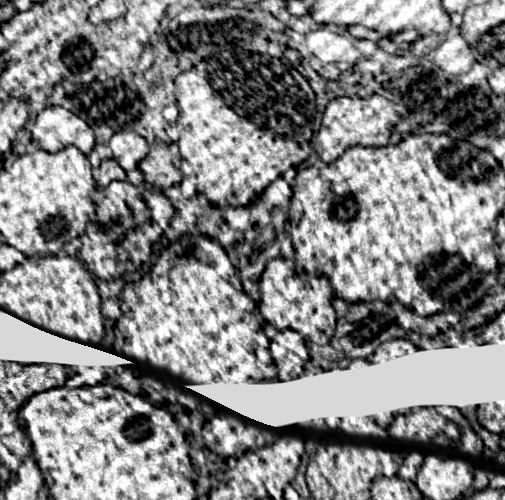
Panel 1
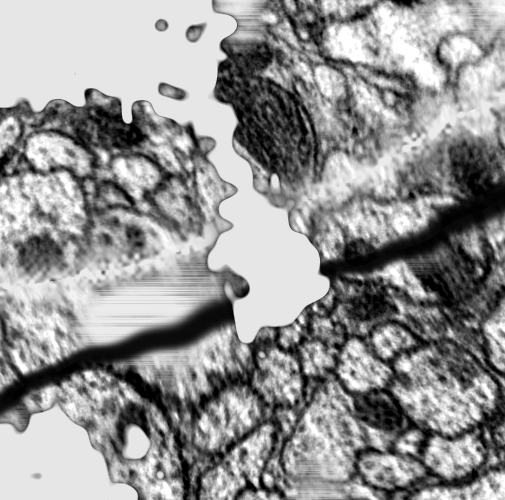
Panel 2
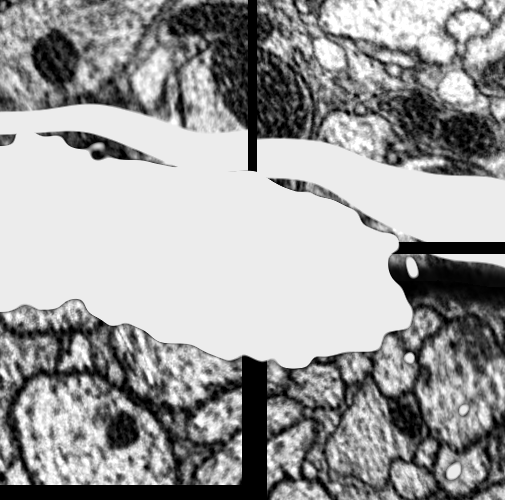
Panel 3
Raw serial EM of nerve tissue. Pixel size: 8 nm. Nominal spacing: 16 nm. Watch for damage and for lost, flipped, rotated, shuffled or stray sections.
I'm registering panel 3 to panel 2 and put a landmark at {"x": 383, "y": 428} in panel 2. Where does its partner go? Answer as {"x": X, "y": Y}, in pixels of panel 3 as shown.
{"x": 408, "y": 436}

